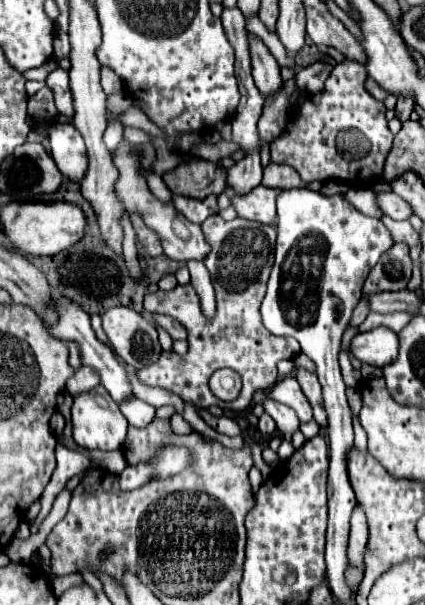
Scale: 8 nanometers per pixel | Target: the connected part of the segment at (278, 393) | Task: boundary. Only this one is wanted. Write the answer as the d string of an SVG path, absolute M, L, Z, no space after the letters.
M283 377L275 383L275 387L271 387L267 391L267 397L269 399L275 399L279 403L285 403L289 405L291 409L295 409L297 417L305 423L305 421L311 421L313 419L313 411L311 411L311 405L307 403L307 397L303 395L299 383L295 377Z

